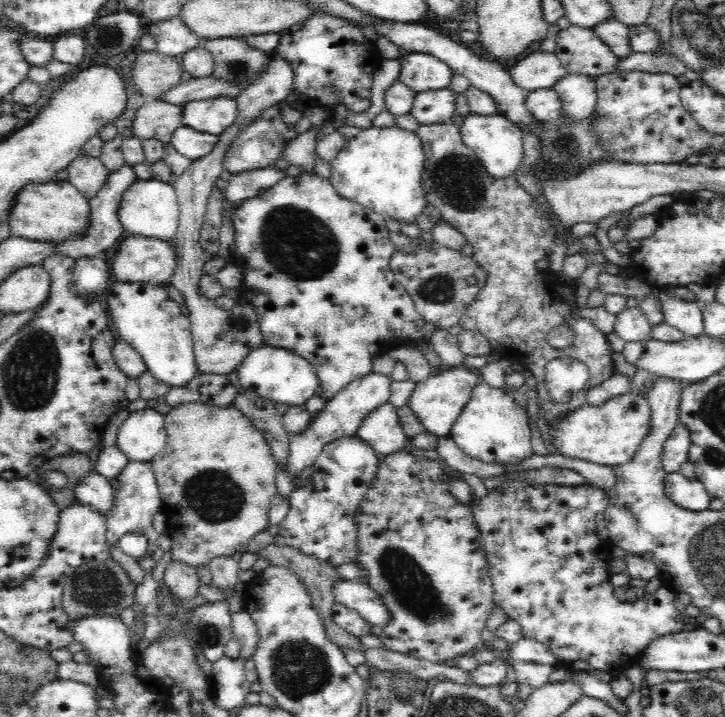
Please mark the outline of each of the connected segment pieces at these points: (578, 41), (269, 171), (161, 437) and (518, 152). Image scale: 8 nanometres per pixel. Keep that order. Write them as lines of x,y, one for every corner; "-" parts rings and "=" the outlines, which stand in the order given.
570,25
558,30
554,54
568,73
598,77
617,70
618,56
589,28
=
273,166
248,170
231,174
224,191
224,199
231,204
238,204
246,198
258,196
260,192
274,186
280,178
284,177
282,169
276,169
=
146,408
129,413
117,432
116,447
130,462
146,462
166,447
164,415
=
468,114
459,126
462,142
482,161
487,173
494,178
508,177
518,170
522,162
522,130
513,122
498,115

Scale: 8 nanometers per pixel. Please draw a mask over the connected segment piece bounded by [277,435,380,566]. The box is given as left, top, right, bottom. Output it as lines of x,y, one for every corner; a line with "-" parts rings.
356,435
339,438
324,446
314,465
304,474
301,486
289,494
290,510
277,530
284,536
287,545
332,566
352,562
356,556
356,525
352,524
352,516
370,488
379,462
372,448

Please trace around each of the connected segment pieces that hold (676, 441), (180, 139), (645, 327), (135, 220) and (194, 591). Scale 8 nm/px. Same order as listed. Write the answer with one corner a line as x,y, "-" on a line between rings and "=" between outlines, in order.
678,423
666,439
661,455
662,465
667,474
679,472
682,464
688,461
690,444
688,429
682,423
=
180,125
173,132
171,143
173,147
186,158
197,161
212,152
218,142
218,135
201,133
189,126
=
637,306
627,307
616,315
613,332
626,342
639,342
651,340
651,329
647,316
=
156,178
136,179
122,194
118,206
118,220
122,223
125,235
168,241
175,238
179,227
179,204
172,183
=
171,562
165,570
163,580
171,595
176,596
180,602
190,601
199,595
200,582
197,568
184,563

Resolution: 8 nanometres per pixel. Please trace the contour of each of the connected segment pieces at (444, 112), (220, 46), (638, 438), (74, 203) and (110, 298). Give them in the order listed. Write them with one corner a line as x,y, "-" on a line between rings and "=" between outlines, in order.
451,89
416,93
409,114
420,125
450,122
456,114
=
239,38
209,39
201,45
212,55
212,77
240,87
252,84
265,72
272,56
=
627,393
610,398
602,406
582,403
576,410
558,417
550,425
549,435
550,443
556,448
554,455
614,468
627,464
634,457
649,430
649,403
638,394
=
67,180
48,181
23,186
17,193
8,218
10,237
22,237
33,241
68,240
70,236
80,236
89,224
89,199
=
112,279
106,290
106,302
110,316
114,321
114,328
118,331
120,339
141,355
146,370
151,376
172,388
185,386
198,375
193,352
191,323
182,313
181,304
170,299
166,290
169,286
170,282
166,285
155,285
150,282
118,282

